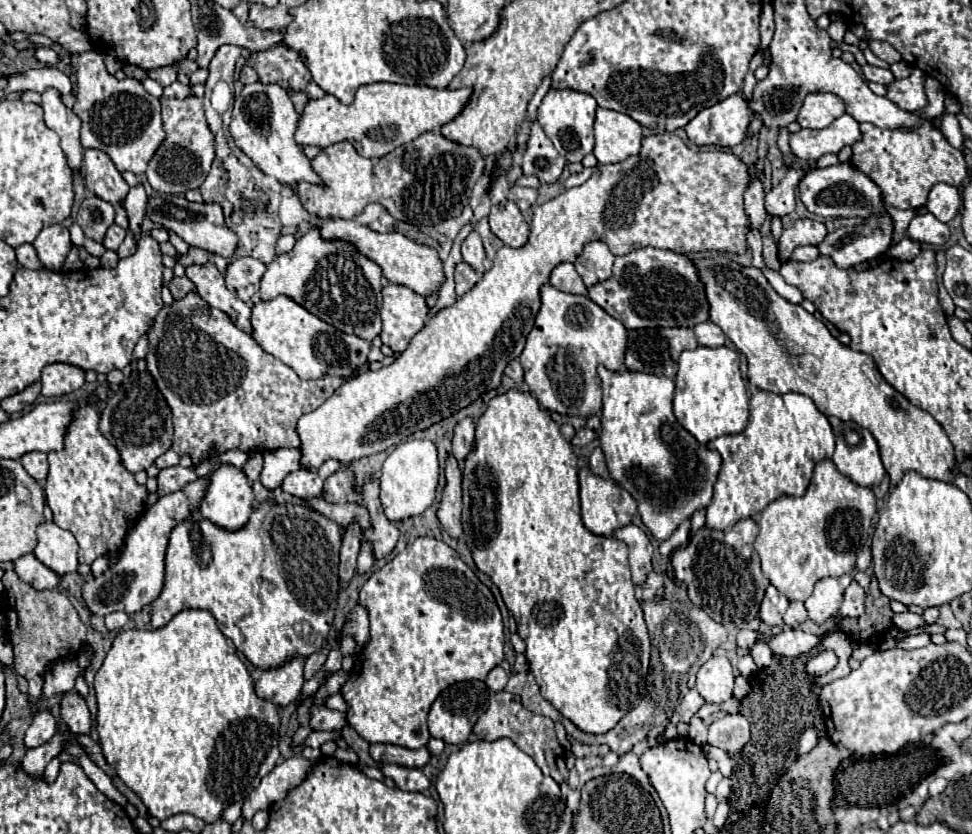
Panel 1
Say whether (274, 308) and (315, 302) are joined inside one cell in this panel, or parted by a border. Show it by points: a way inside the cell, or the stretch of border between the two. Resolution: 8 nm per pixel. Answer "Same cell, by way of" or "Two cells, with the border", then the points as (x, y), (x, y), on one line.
Two cells, with the border (258, 296), (261, 299), (269, 300), (279, 295), (288, 295), (301, 307), (310, 311), (319, 319), (325, 321), (325, 323), (332, 325)

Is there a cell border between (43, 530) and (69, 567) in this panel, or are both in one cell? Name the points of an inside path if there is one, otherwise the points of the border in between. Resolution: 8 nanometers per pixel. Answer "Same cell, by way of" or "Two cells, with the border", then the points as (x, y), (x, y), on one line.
Same cell, by way of (71, 565)

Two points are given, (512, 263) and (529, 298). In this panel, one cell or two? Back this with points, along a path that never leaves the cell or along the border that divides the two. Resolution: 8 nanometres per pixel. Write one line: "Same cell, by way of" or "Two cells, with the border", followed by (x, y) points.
Same cell, by way of (521, 295)

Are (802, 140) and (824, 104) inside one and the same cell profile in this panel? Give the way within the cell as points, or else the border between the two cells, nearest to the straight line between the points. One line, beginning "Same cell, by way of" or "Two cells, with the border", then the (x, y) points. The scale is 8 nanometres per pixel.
Two cells, with the border (802, 128), (825, 129), (825, 127), (831, 125), (835, 119), (838, 119), (846, 112)

